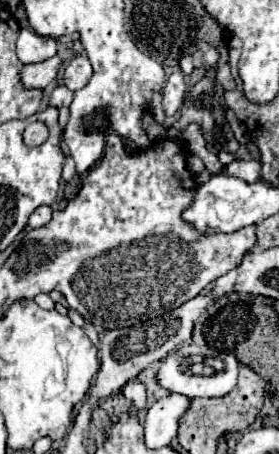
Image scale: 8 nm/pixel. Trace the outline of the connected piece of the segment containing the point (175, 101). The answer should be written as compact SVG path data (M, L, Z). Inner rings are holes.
M172 73L162 89L162 107L164 107L166 117L176 115L176 111L182 107L184 93L186 93L186 83L184 83L182 73Z

